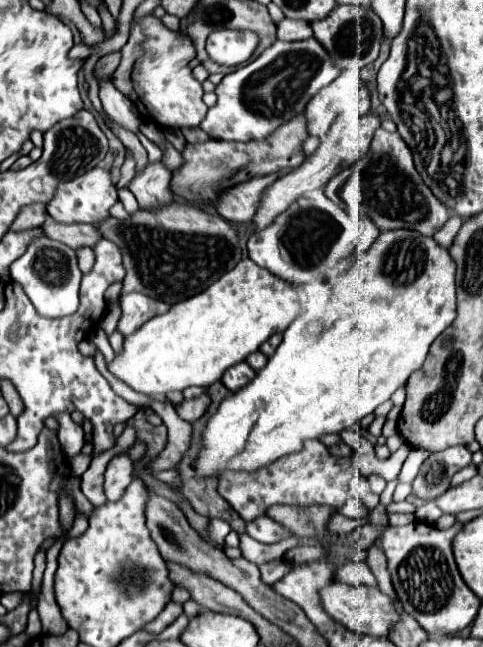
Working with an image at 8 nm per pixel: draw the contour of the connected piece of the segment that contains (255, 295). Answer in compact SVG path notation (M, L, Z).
M244 258L210 288L174 304L166 314L148 320L124 340L124 350L108 370L136 392L154 396L188 386L208 388L222 374L256 352L274 332L284 332L300 312L298 286L276 280L272 272Z

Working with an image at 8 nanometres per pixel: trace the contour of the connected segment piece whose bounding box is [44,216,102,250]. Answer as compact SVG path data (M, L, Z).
M46 216L44 222L44 232L48 238L52 240L60 240L66 246L74 248L94 248L96 240L100 240L100 230L94 228L92 224L60 224L56 220L52 220L50 216Z

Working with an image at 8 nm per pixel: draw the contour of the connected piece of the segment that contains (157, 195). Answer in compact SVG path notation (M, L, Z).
M150 162L140 174L134 176L128 190L136 196L140 208L152 206L156 210L164 204L174 202L170 180L172 180L172 172L164 164Z

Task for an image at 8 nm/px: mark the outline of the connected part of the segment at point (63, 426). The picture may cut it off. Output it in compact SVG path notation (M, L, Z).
M68 412L54 415L59 423L58 439L64 454L73 457L81 452L85 444L85 433L81 425L73 422Z

